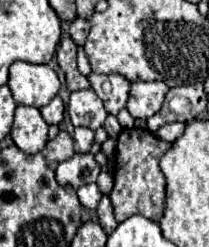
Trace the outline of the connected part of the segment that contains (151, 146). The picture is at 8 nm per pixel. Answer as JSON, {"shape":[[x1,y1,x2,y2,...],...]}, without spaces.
{"shape":[[142,127,122,129,116,145,116,169,114,169,114,189,110,193,112,207,116,221,124,221,132,215,144,215,152,221,160,221,164,215,164,191,166,191,166,179,160,169,160,157,172,147,172,143,166,143,158,139,154,133]]}

